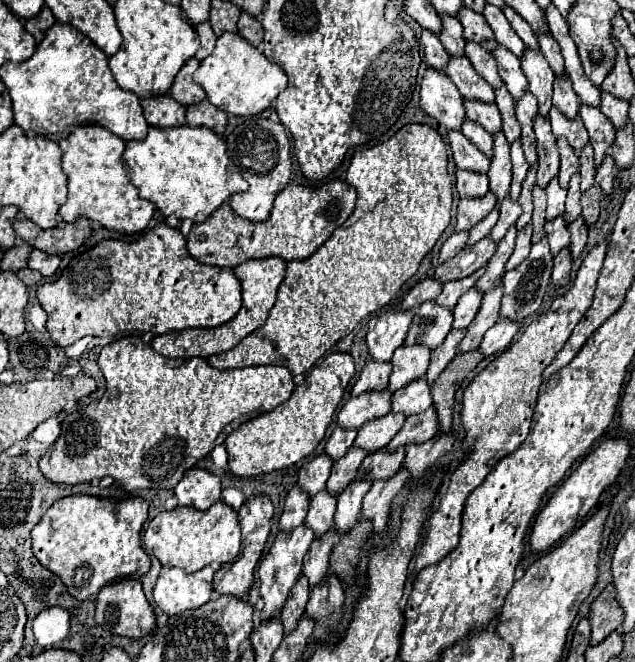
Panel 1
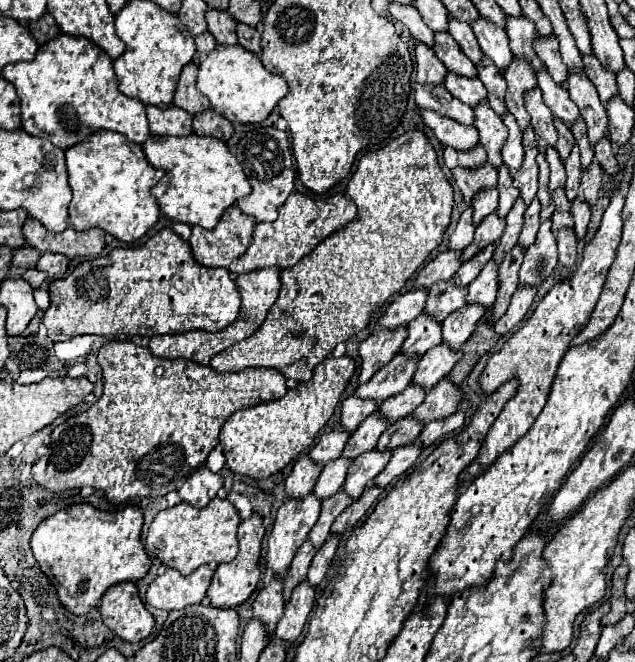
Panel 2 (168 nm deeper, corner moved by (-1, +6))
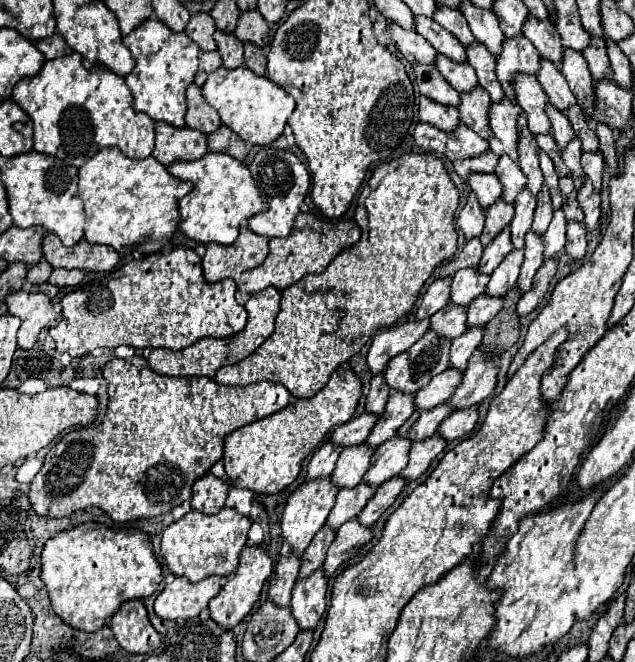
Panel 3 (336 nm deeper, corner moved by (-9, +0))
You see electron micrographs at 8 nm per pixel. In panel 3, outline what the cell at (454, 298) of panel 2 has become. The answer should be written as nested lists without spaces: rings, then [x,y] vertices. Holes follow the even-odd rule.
[[[475,267],[459,271],[459,275],[455,275],[453,283],[451,283],[451,301],[455,305],[467,307],[477,295],[481,295],[485,291],[487,281],[489,281],[489,277],[475,271]]]

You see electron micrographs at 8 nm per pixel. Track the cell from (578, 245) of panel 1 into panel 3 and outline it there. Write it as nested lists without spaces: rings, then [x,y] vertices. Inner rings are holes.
[[[589,179],[585,181],[583,189],[579,191],[577,201],[579,201],[579,205],[585,211],[585,225],[587,225],[587,229],[595,229],[597,223],[599,223],[599,215],[601,215],[601,197],[593,189],[593,185],[591,185]]]

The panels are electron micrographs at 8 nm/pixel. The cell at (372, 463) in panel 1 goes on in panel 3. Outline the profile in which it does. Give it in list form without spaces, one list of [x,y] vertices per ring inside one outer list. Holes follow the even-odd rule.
[[[447,403],[437,405],[433,409],[417,409],[399,429],[397,435],[403,435],[411,441],[419,441],[419,439],[427,439],[429,435],[433,435],[439,427],[439,423],[449,417],[453,411],[451,407],[447,407]]]

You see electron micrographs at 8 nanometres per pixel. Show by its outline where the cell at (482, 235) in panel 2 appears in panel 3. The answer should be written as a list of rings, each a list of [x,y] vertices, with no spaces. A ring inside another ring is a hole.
[[[497,199],[491,207],[487,207],[485,211],[485,229],[481,233],[481,243],[483,245],[489,245],[493,241],[493,237],[505,227],[509,225],[509,221],[513,219],[513,205],[511,203],[505,203],[503,199]]]

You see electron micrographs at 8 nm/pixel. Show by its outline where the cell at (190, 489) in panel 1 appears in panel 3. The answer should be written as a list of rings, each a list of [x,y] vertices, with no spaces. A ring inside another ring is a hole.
[[[205,473],[193,485],[193,497],[191,497],[193,509],[199,509],[201,513],[207,515],[219,513],[219,509],[223,509],[225,505],[227,489],[229,485],[225,481],[217,479],[213,473]]]

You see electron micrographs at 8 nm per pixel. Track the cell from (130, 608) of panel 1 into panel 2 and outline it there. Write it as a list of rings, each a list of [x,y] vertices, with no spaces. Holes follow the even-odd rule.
[[[119,583],[105,591],[99,605],[103,623],[125,641],[143,641],[155,625],[153,615],[139,599],[135,583]]]

